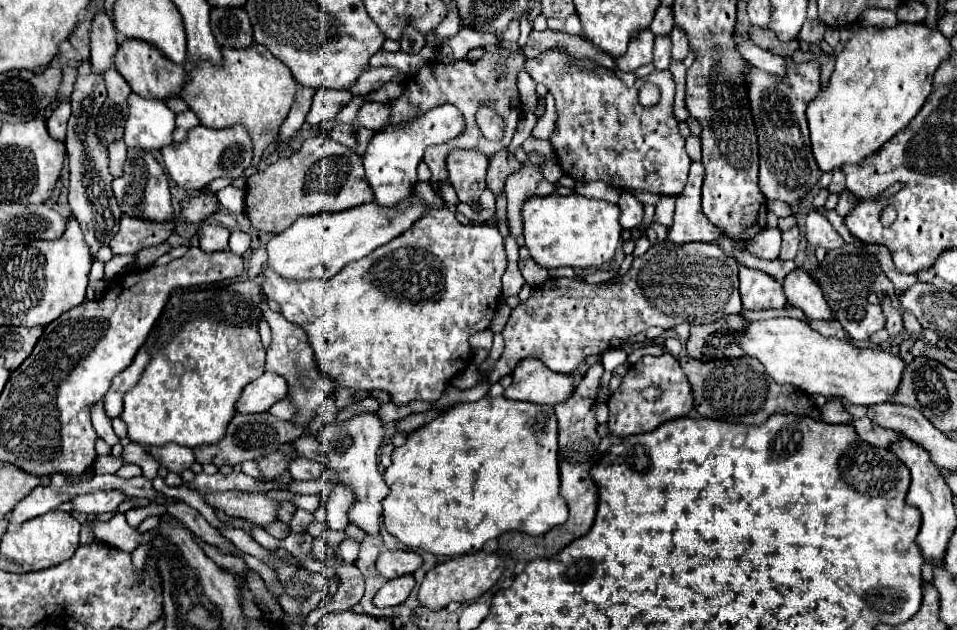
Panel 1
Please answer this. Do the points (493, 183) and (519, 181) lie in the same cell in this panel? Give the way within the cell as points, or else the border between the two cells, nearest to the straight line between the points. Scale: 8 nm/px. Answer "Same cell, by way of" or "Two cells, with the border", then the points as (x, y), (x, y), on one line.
Two cells, with the border (505, 194), (505, 183), (508, 179), (508, 176), (510, 174), (514, 174), (514, 172), (520, 171), (521, 167), (524, 165)

